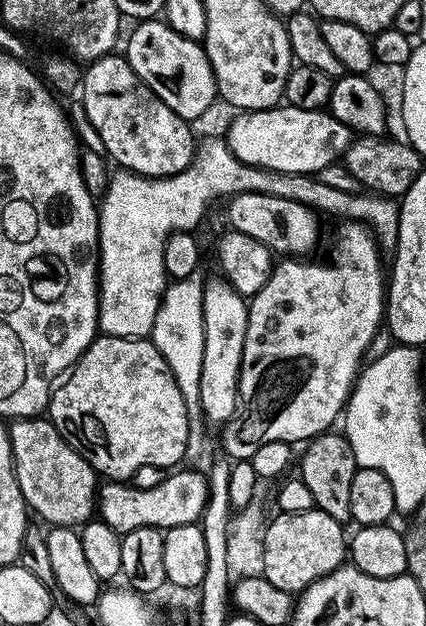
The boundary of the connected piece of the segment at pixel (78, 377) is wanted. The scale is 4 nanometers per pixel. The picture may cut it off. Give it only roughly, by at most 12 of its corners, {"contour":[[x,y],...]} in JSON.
{"contour":[[98,334],[47,418],[109,481],[173,469],[183,393],[148,338]]}

